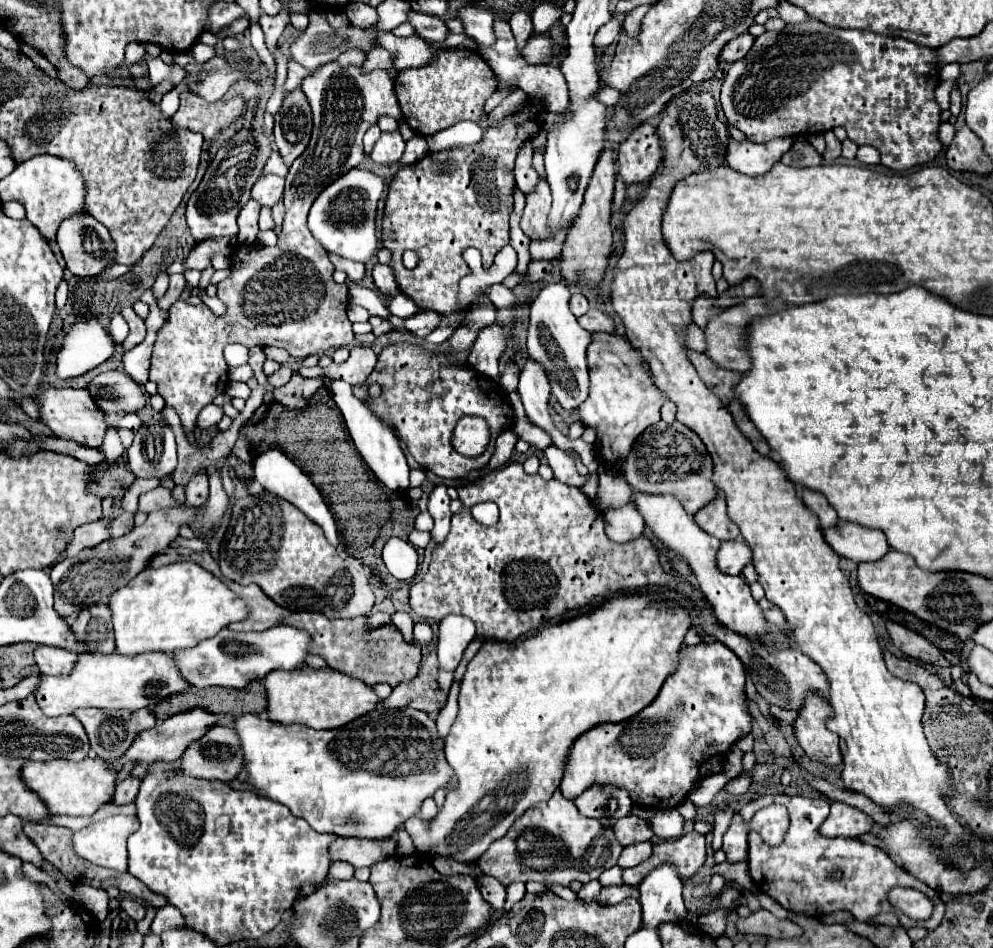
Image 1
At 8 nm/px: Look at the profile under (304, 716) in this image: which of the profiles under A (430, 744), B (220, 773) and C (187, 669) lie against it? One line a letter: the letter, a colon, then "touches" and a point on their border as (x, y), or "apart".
A: touches (322, 729)
B: apart
C: touches (282, 669)

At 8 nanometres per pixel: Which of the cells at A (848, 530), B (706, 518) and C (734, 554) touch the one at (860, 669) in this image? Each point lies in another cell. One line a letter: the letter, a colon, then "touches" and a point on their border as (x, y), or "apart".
A: touches (829, 545)
B: touches (727, 513)
C: touches (748, 547)

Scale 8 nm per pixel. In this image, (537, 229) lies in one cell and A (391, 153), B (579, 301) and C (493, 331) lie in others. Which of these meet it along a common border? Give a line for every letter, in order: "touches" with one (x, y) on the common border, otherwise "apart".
A: apart
B: apart
C: apart

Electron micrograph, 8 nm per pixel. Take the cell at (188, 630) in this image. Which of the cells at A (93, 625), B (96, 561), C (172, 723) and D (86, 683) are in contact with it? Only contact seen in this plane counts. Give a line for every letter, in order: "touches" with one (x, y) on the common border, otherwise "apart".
A: touches (112, 625)
B: touches (126, 584)
C: apart
D: touches (143, 652)

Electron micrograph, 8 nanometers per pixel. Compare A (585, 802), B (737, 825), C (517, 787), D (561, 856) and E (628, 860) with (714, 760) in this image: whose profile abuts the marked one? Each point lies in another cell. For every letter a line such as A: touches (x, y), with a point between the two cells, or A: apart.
A: touches (606, 785)
B: apart
C: touches (588, 730)
D: touches (563, 795)
E: apart

